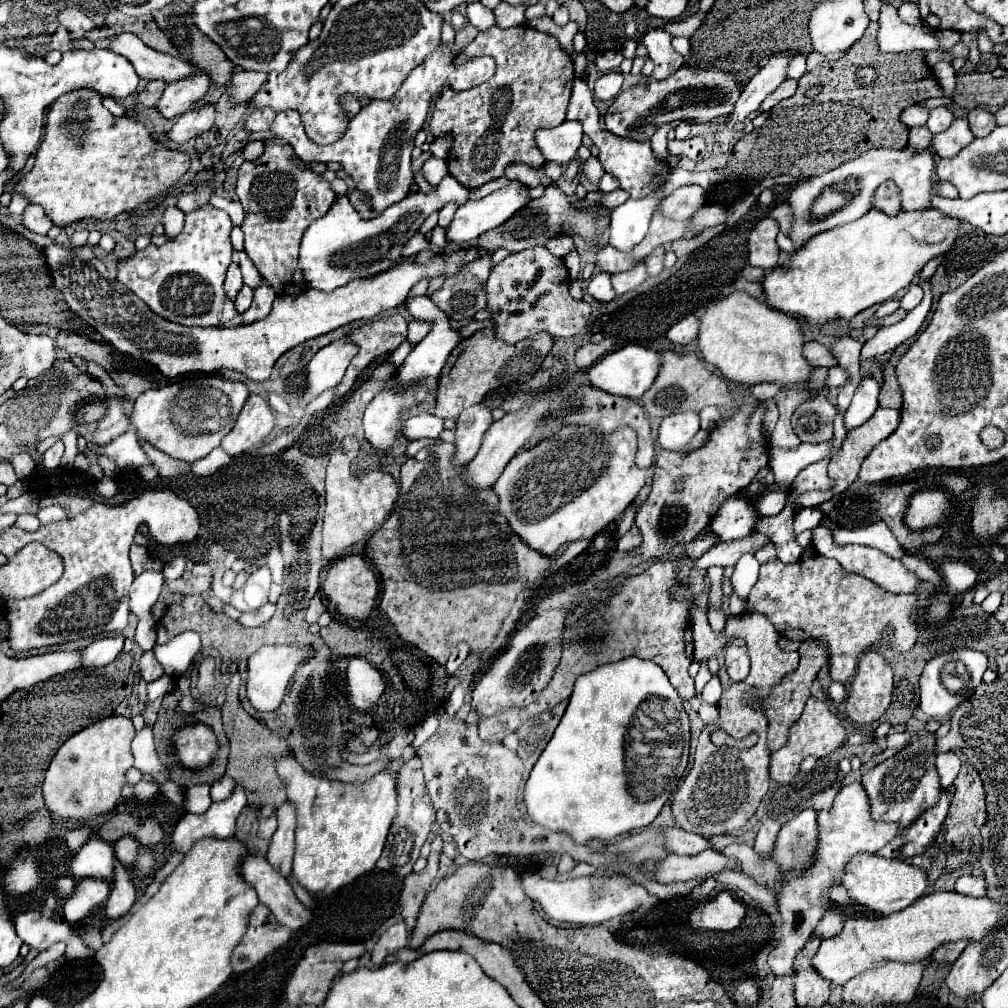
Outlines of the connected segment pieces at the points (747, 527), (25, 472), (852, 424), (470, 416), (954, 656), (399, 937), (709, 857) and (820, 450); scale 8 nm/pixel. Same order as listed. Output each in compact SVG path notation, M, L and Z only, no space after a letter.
M729 496L711 520L711 530L719 536L721 542L739 540L753 532L757 524L757 510L743 496Z
M17 454L13 460L11 460L13 468L15 468L15 474L19 480L29 480L35 472L35 460L31 458L31 454Z
M863 378L853 394L849 410L845 412L847 430L861 426L863 422L867 422L873 416L873 412L879 408L877 396L879 396L879 384L875 382L875 378Z
M475 404L467 408L459 418L457 418L457 428L455 428L455 454L451 456L451 464L463 466L469 460L475 458L479 444L483 440L483 434L491 426L491 410L485 408L483 404Z
M957 650L949 654L941 654L927 662L921 674L921 710L931 718L949 716L963 700L971 698L975 688L983 682L983 674L987 670L987 654L975 650Z
M397 922L387 932L381 934L381 938L377 940L377 944L371 952L371 960L375 966L379 966L389 954L393 954L405 946L407 946L407 928L405 928L405 922Z
M701 852L699 856L679 856L671 854L665 860L659 860L659 870L655 880L663 884L687 882L703 876L713 876L723 870L735 870L735 860L719 852Z
M799 444L797 448L771 448L769 450L769 466L775 474L775 482L781 486L791 486L795 476L805 470L809 464L821 460L831 444Z

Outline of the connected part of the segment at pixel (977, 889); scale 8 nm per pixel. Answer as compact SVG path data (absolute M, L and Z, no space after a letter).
M961 876L955 882L955 892L975 896L975 898L987 896L987 884L985 884L983 878L977 878L977 876Z

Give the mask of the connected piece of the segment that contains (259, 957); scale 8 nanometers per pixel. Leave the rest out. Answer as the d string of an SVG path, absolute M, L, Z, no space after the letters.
M259 904L249 920L249 928L241 940L241 944L235 948L231 956L233 972L245 972L263 962L269 954L273 954L279 946L283 946L289 940L291 932L289 928L279 926L275 916L271 916L269 908Z

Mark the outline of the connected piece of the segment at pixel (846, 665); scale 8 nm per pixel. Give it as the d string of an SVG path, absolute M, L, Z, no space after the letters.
M825 556L799 558L793 564L783 564L773 558L761 564L761 574L753 586L747 610L759 612L771 620L775 630L787 640L819 640L827 648L831 680L851 682L857 656L867 648L887 642L895 654L913 648L919 636L917 596L883 592L871 580L849 574L837 560Z

